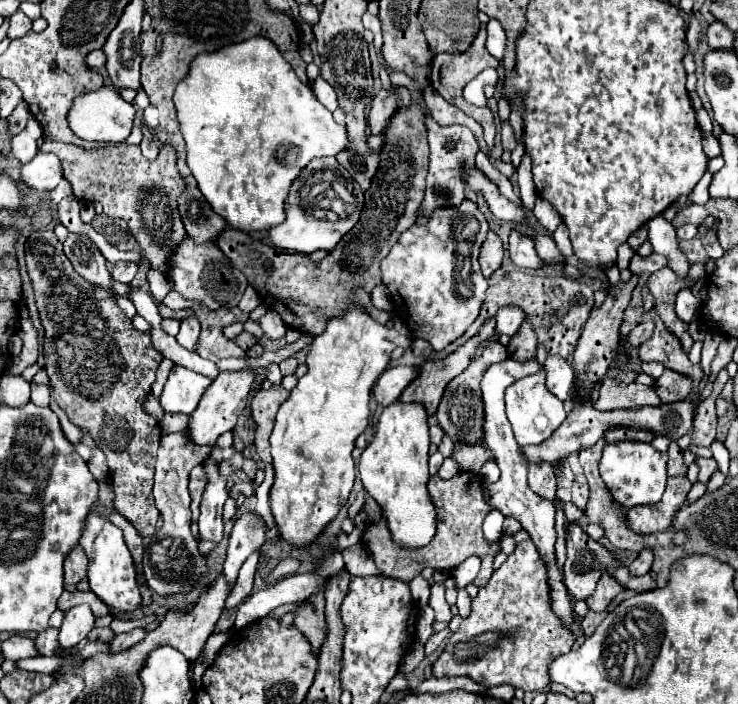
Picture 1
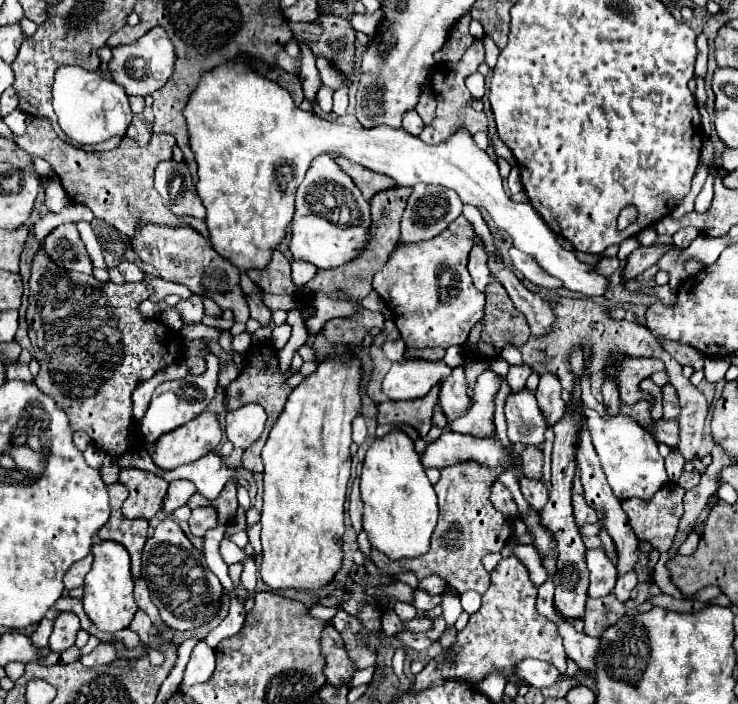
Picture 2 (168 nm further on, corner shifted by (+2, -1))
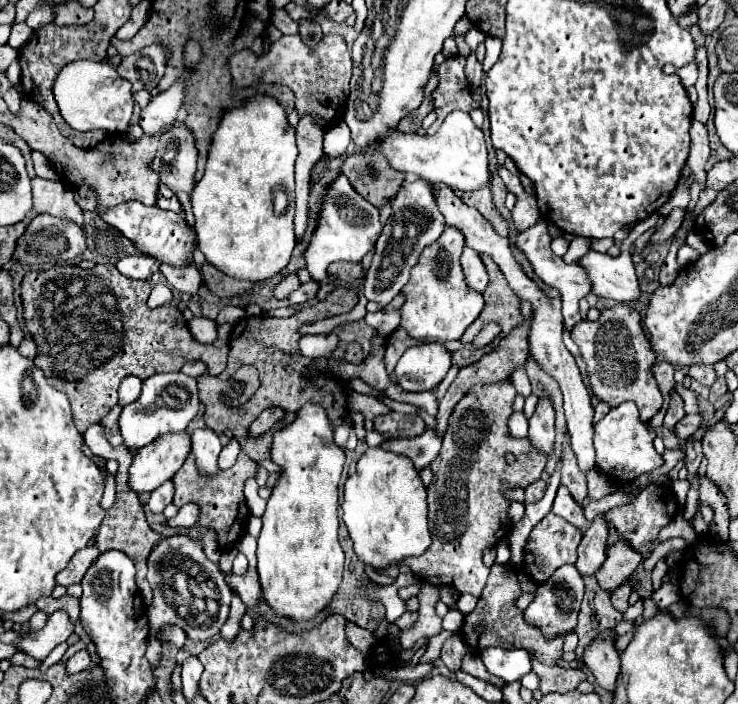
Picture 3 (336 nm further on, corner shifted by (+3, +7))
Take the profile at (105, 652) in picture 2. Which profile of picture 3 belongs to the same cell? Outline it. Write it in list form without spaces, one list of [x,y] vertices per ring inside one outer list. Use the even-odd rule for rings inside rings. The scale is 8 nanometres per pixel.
[[[87,649],[77,651],[77,653],[67,661],[67,671],[69,671],[69,673],[79,673],[79,671],[89,669],[89,667],[91,667],[91,655],[87,653]]]

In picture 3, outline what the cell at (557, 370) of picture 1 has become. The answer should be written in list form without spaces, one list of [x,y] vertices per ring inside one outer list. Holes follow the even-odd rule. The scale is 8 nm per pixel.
[[[543,397],[537,401],[535,413],[529,419],[529,439],[531,443],[541,449],[545,455],[551,453],[553,443],[555,443],[555,409],[553,409],[553,399]]]

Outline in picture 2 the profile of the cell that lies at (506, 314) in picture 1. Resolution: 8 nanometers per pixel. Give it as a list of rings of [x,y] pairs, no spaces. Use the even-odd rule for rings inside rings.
[[[516,347],[504,349],[504,351],[500,353],[500,357],[502,357],[508,365],[522,365],[522,355],[520,355],[520,351],[518,351]]]

